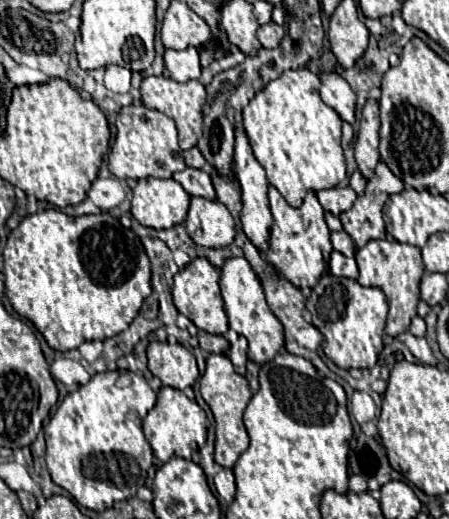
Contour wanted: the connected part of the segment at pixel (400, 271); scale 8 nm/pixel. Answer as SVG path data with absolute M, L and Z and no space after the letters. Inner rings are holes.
M369 240L363 248L355 252L355 260L359 266L359 284L361 286L379 286L389 302L389 314L387 314L387 328L385 332L389 336L399 336L409 328L411 318L417 314L417 302L419 302L419 282L423 276L423 260L421 250L411 244L401 244L397 240Z

